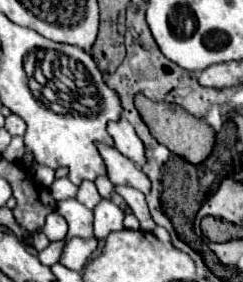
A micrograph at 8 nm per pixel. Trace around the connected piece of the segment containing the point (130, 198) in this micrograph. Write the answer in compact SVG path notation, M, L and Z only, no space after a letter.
M114 185L114 191L127 202L142 230L152 231L156 227L149 213L144 194L134 188L122 185Z

